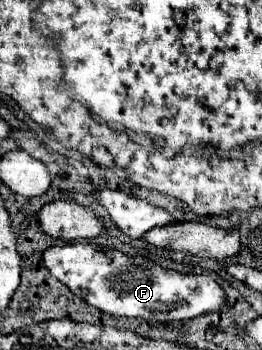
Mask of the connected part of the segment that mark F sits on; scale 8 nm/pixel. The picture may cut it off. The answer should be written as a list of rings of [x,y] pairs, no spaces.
[[[89,242],[53,246],[45,250],[43,262],[47,270],[75,296],[113,316],[171,322],[191,320],[201,314],[221,312],[223,308],[227,308],[227,294],[213,278],[167,270],[143,256],[127,256],[119,250],[107,254],[99,246]]]

